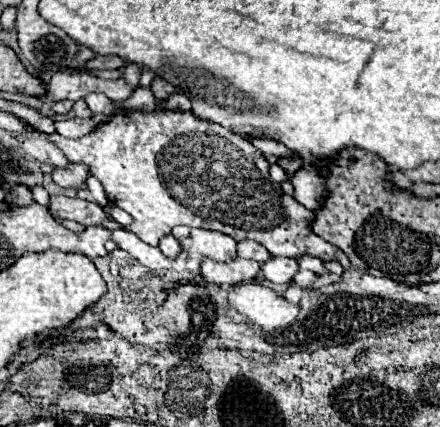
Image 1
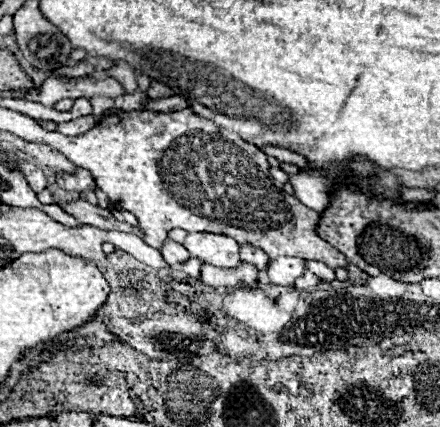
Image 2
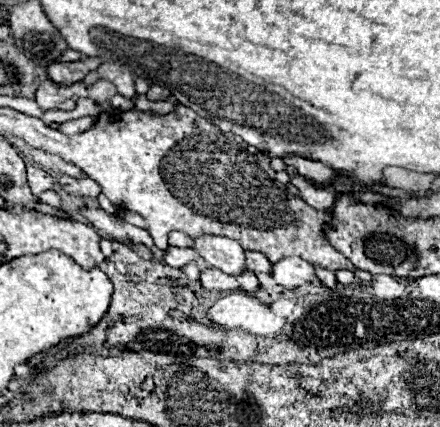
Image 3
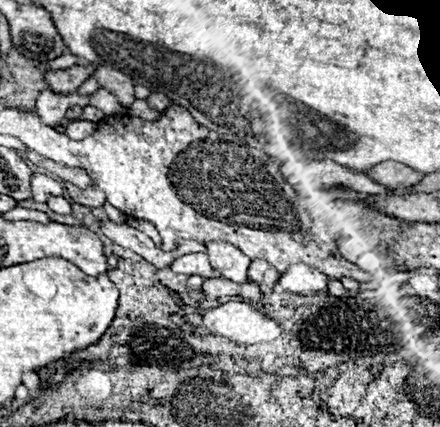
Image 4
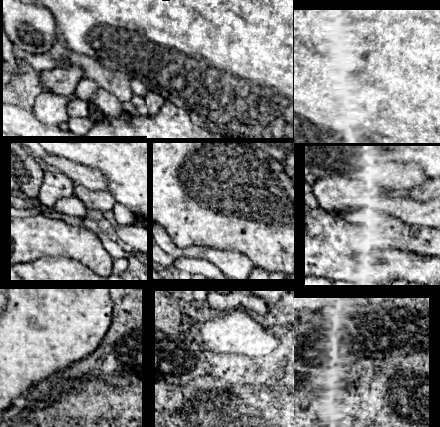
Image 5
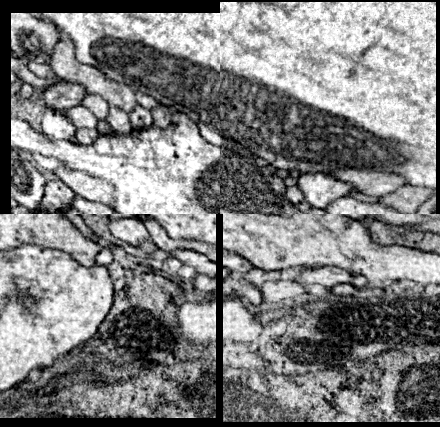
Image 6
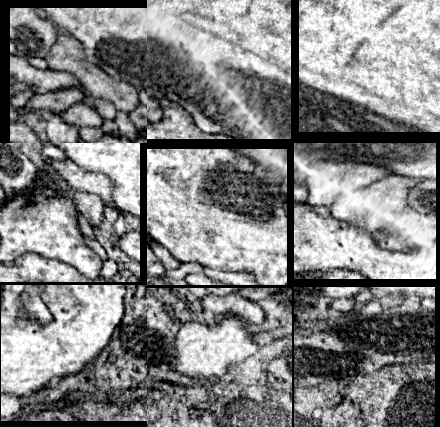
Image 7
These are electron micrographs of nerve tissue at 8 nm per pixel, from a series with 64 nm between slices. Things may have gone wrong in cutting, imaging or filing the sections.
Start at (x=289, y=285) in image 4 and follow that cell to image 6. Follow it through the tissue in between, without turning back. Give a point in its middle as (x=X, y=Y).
(x=328, y=276)

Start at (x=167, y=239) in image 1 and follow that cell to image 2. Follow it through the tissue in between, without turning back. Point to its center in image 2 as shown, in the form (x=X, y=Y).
(x=174, y=253)

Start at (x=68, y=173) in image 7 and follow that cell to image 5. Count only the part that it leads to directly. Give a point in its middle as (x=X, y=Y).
(x=94, y=180)

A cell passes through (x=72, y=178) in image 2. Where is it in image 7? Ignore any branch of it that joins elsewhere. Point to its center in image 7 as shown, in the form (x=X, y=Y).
(x=91, y=207)

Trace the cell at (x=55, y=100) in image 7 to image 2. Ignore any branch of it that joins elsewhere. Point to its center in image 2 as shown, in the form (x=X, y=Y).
(x=82, y=70)

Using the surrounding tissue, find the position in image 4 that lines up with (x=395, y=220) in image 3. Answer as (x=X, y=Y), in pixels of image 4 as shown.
(x=392, y=216)

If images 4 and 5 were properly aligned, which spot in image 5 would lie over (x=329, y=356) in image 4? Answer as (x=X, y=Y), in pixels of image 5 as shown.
(x=319, y=372)

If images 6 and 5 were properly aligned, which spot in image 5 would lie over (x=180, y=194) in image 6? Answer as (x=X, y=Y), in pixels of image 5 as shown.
(x=175, y=183)

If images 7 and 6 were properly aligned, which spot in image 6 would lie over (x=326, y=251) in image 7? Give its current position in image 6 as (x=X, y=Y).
(x=327, y=247)

